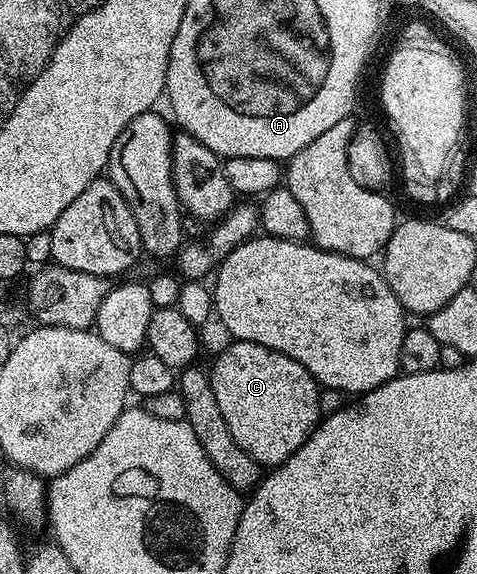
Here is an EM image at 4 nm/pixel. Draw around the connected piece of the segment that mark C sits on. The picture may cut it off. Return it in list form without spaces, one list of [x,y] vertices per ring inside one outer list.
[[[229,341],[229,346],[221,352],[216,358],[216,363],[210,366],[210,377],[212,379],[212,387],[214,388],[214,400],[218,400],[218,408],[222,412],[222,416],[226,420],[226,424],[230,428],[230,436],[234,436],[234,440],[239,444],[252,459],[265,468],[275,468],[280,463],[291,456],[294,452],[298,452],[298,448],[302,448],[304,441],[311,436],[312,431],[316,429],[321,421],[320,412],[320,391],[321,387],[312,379],[310,372],[306,372],[306,368],[302,368],[302,364],[298,364],[298,360],[290,360],[290,356],[286,356],[282,352],[274,352],[270,348],[266,348],[262,344],[254,344],[253,342],[237,342]]]

